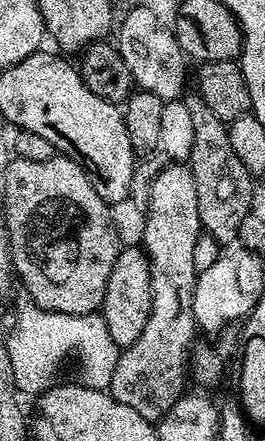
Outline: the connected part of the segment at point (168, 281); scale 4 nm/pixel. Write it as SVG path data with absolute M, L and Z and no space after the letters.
M168 164L158 173L156 180L152 180L150 200L144 207L144 213L146 213L146 223L142 226L140 246L150 262L152 292L150 315L148 324L144 324L144 332L140 332L140 340L136 340L136 344L125 347L119 353L108 393L120 404L128 404L128 408L140 412L140 416L157 423L184 393L182 384L186 378L188 380L188 359L195 345L194 286L198 282L200 262L194 259L194 253L198 250L198 237L203 237L204 231L196 200L196 180L189 165Z

